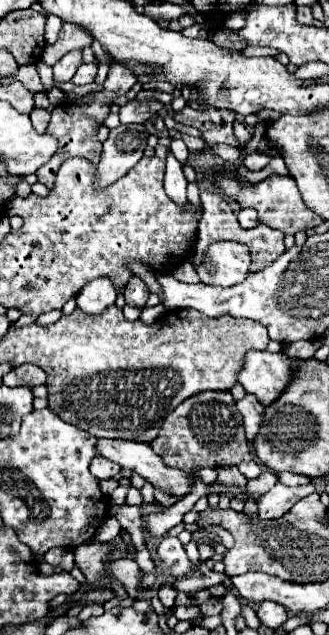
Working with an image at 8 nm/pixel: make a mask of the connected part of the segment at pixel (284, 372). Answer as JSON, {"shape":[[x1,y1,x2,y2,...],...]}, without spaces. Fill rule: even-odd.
{"shape":[[249,351,243,371,239,373,239,383,263,405,269,405,285,391,293,369,293,361,285,353]]}

